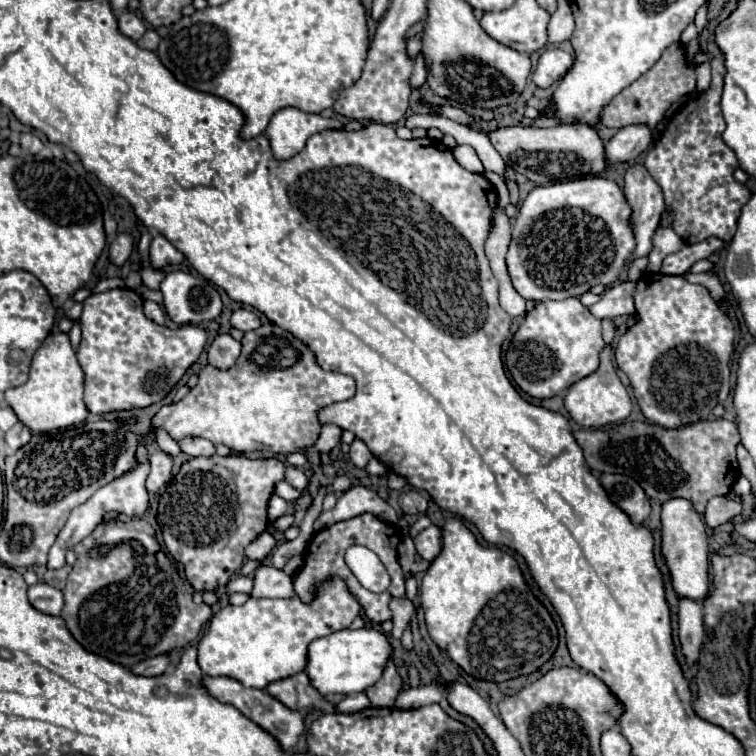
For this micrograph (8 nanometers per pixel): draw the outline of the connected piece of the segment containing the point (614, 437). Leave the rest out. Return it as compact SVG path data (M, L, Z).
M700 420L696 424L688 424L674 430L656 424L646 424L646 422L622 422L600 430L576 430L574 438L582 446L586 464L592 470L626 474L634 478L644 488L644 492L658 502L666 502L678 496L686 498L694 504L694 508L700 514L704 514L706 502L712 496L726 496L740 474L738 460L736 460L736 444L740 442L740 434L736 424L730 420Z

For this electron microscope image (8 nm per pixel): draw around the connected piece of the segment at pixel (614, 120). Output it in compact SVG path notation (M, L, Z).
M672 44L646 74L642 74L636 82L632 82L628 88L612 98L612 102L602 110L602 124L608 128L622 128L632 124L644 124L654 128L664 118L664 112L682 96L692 94L694 88L696 72L688 66L686 54L680 44Z

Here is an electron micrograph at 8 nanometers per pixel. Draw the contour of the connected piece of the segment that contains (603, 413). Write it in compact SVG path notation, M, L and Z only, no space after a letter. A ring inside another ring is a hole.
M606 346L600 354L600 368L578 380L574 386L570 386L566 398L564 398L564 406L568 410L568 414L572 416L572 420L576 424L580 424L582 428L600 428L606 424L616 424L622 422L624 418L628 418L630 410L632 410L632 402L628 396L628 390L622 386L616 368L612 364L612 346Z

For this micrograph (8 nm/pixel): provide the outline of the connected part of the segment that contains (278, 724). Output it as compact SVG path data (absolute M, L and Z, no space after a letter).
M204 676L204 686L208 688L208 692L214 698L218 698L220 702L236 706L242 714L252 718L258 726L268 730L272 736L276 736L276 740L280 742L280 746L284 750L292 750L298 742L298 736L304 732L304 714L300 710L290 710L288 706L278 702L278 698L270 696L266 690L246 688L238 680L232 680L232 678L210 678L210 676Z

